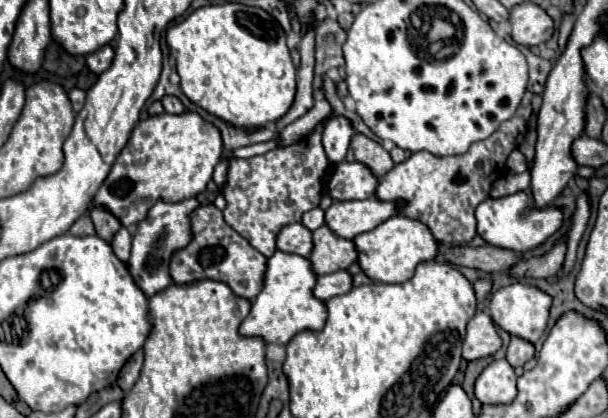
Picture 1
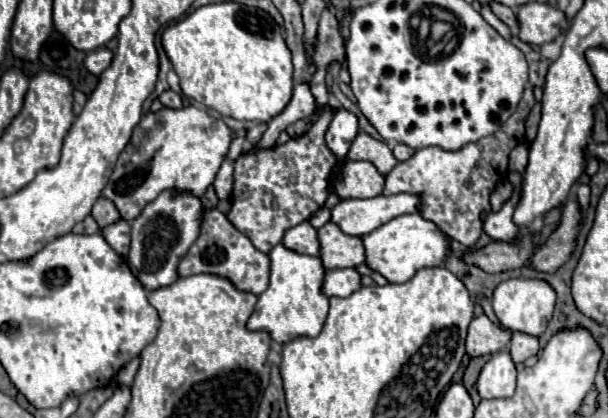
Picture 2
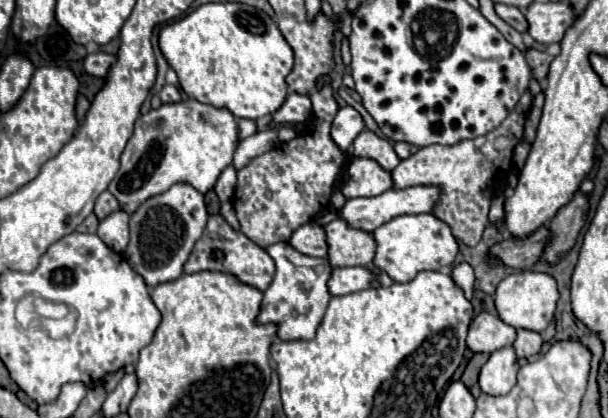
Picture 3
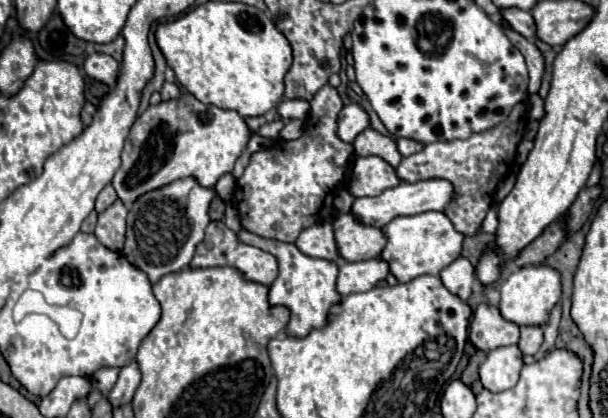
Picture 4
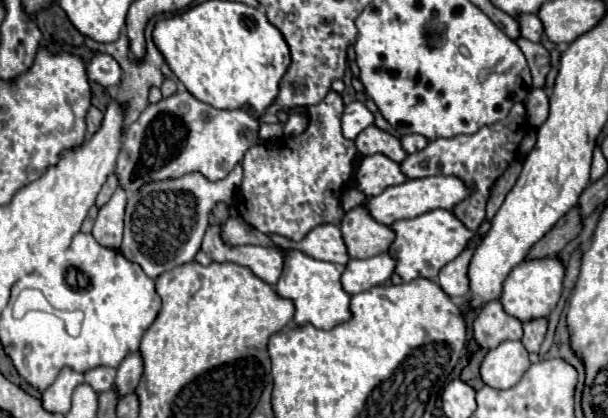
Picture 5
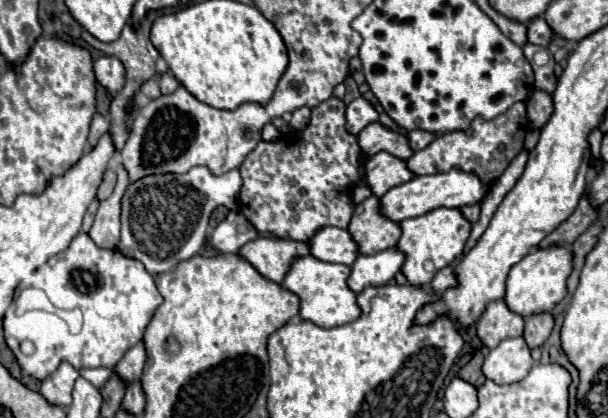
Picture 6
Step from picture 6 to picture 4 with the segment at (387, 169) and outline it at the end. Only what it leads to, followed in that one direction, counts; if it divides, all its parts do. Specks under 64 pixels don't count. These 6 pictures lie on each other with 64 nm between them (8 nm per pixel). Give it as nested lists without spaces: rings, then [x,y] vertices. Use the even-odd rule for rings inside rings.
[[[378,156],[356,158],[352,166],[352,178],[348,184],[348,192],[354,198],[360,196],[378,196],[380,192],[398,186],[400,180],[390,164],[386,164]]]

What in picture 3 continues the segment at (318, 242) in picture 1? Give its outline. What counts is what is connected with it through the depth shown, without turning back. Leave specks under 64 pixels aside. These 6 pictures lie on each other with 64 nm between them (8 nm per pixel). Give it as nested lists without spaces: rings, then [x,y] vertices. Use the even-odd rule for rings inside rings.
[[[336,218],[324,226],[328,242],[328,264],[332,266],[366,266],[374,258],[374,240],[370,232],[348,228]]]

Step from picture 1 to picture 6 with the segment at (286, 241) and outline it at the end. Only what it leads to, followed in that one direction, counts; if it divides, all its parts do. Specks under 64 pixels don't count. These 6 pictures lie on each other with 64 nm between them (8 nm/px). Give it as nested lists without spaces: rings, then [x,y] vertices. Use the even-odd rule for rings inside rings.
[[[332,226],[316,232],[316,236],[312,236],[312,240],[308,242],[308,248],[310,254],[322,262],[334,262],[346,266],[350,266],[358,256],[358,248],[350,238],[348,230]]]

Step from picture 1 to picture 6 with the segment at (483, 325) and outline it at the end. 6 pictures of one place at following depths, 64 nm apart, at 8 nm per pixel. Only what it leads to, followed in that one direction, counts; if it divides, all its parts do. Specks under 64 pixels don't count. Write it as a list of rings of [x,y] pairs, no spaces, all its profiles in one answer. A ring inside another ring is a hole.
[[[496,300],[486,306],[484,314],[476,322],[476,332],[484,346],[496,348],[506,338],[522,336],[524,320],[518,314],[510,312],[504,300]]]

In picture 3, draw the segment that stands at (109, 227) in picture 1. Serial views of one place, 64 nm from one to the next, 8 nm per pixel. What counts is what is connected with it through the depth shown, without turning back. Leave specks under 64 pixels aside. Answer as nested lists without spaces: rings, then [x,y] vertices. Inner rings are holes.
[[[102,192],[102,194],[98,196],[96,206],[94,206],[94,214],[96,214],[98,220],[104,220],[104,218],[108,218],[110,214],[114,214],[114,212],[118,212],[118,210],[120,210],[120,206],[118,206],[116,198],[114,198],[110,192]]]

